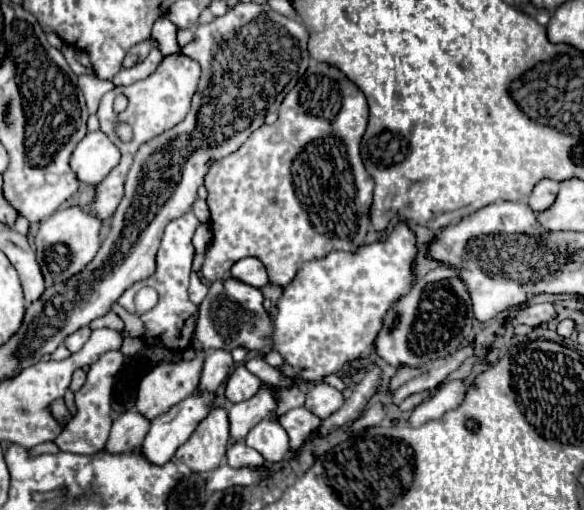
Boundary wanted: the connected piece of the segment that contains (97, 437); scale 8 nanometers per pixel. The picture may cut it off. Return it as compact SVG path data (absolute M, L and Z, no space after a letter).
M119 350L115 352L105 352L95 364L91 364L89 372L87 372L87 382L75 392L75 406L77 406L77 414L69 420L69 424L65 424L63 432L55 438L55 444L65 450L65 452L77 452L77 454L91 454L91 452L99 452L107 438L109 438L109 430L113 424L113 412L111 412L111 388L113 388L113 380L115 374L121 370L123 366L123 354Z

